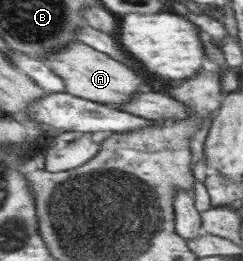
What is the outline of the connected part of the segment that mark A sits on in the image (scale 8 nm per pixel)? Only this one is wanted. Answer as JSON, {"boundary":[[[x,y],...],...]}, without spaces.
{"boundary":[[[80,42],[66,45],[60,51],[54,51],[52,55],[44,57],[43,61],[66,80],[68,93],[101,104],[130,103],[130,99],[134,99],[142,91],[142,87],[148,85],[146,77],[138,75],[134,69],[130,69],[110,55]]]}

